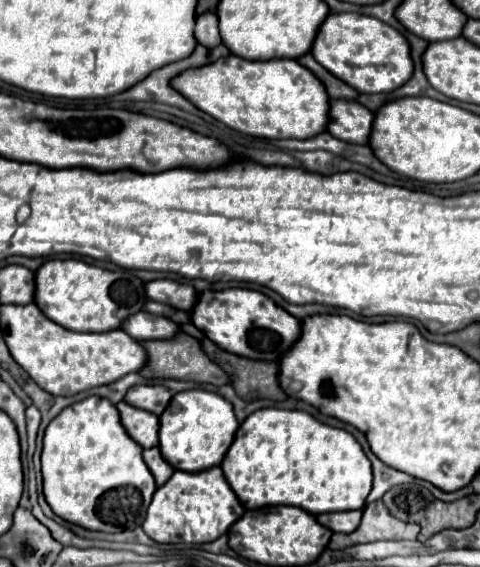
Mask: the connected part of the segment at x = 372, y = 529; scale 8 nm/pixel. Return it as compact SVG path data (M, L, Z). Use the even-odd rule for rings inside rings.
M373 501L365 505L361 525L353 533L333 533L329 547L345 549L357 543L371 543L381 539L417 539L419 525L397 521L383 505L383 501Z

